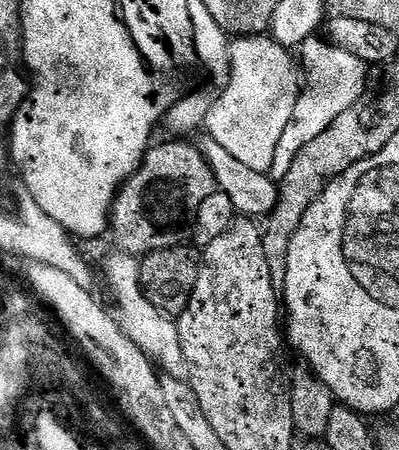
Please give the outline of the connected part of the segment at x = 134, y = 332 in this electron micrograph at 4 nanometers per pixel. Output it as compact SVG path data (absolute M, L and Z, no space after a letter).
M120 250L114 253L105 264L105 280L113 291L113 300L118 308L116 311L123 321L126 334L148 354L149 359L164 375L184 377L187 369L183 358L183 346L179 342L177 320L163 315L159 310L155 310L155 306L151 306L151 302L147 302L141 289L140 259Z

